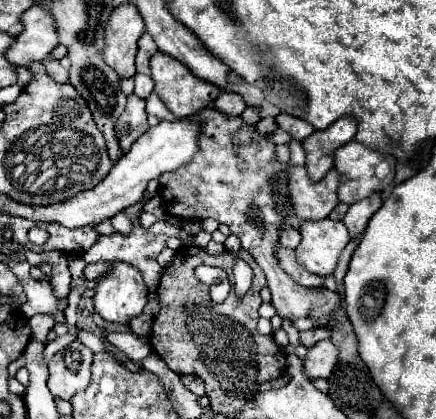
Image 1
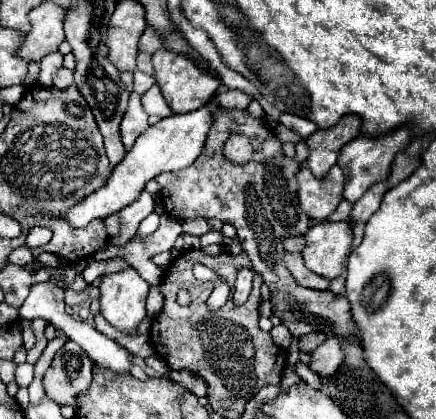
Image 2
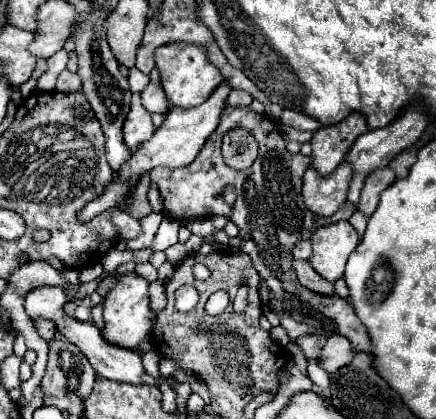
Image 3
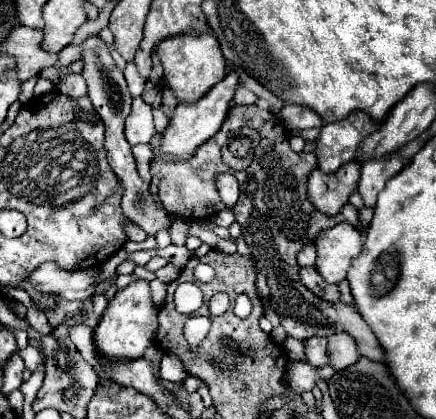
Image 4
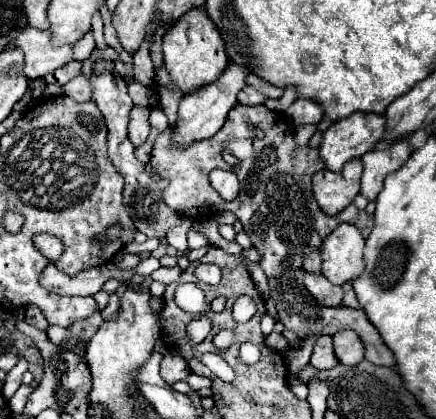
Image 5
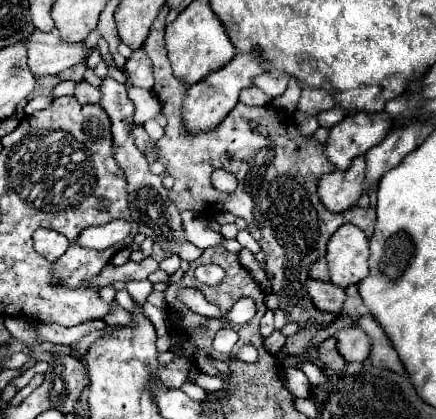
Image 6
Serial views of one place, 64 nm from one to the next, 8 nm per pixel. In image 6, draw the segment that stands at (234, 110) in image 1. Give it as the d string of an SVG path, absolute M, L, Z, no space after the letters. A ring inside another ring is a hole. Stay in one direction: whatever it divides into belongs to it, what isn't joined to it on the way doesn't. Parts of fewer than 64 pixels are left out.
M252 86L252 88L244 88L240 92L240 102L246 106L266 106L272 100L272 96L268 96L266 92L262 92L260 88Z

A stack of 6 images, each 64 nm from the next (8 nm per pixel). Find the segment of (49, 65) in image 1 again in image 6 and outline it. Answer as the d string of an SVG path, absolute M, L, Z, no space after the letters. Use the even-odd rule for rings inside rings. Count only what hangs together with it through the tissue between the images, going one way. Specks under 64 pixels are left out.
M78 82L76 98L80 104L100 104L100 88L90 86L88 82Z

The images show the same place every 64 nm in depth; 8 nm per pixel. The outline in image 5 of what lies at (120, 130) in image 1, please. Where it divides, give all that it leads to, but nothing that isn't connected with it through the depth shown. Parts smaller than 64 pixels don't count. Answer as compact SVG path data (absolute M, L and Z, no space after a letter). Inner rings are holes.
M134 106L134 112L132 112L132 120L128 124L128 136L132 140L134 146L142 146L148 138L148 110L146 108L140 108L140 106Z

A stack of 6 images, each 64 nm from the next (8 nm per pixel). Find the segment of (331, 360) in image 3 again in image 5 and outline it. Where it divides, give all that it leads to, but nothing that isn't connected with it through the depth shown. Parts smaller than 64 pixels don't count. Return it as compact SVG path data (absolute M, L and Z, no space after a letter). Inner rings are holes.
M340 330L334 334L334 348L336 356L342 364L356 366L364 360L364 342L352 330Z

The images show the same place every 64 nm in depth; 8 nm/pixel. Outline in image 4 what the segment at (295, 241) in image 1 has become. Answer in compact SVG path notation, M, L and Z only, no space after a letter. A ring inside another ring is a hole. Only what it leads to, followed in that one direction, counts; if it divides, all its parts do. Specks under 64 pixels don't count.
M304 246L304 248L300 250L298 264L300 264L302 268L314 268L314 266L316 266L316 250L314 250L314 246Z

